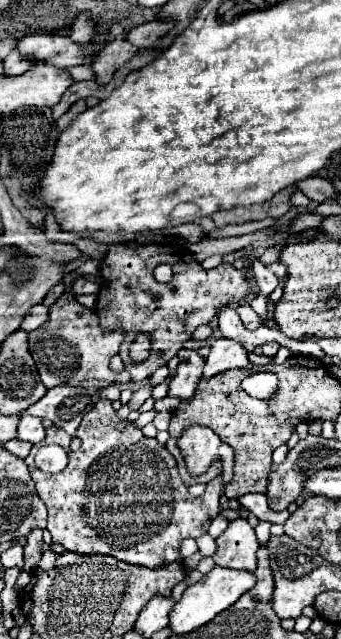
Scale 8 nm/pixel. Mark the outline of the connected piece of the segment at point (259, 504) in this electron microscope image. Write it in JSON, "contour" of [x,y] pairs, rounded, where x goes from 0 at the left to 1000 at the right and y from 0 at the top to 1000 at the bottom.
{"contour":[[[730,772],[730,775],[713,775],[701,781],[701,787],[713,793],[724,793],[754,812],[777,812],[777,815],[795,815],[795,818],[830,818],[848,803],[842,800],[824,800],[824,803],[806,803],[789,797],[783,790],[783,775],[765,775],[765,772]]]}

